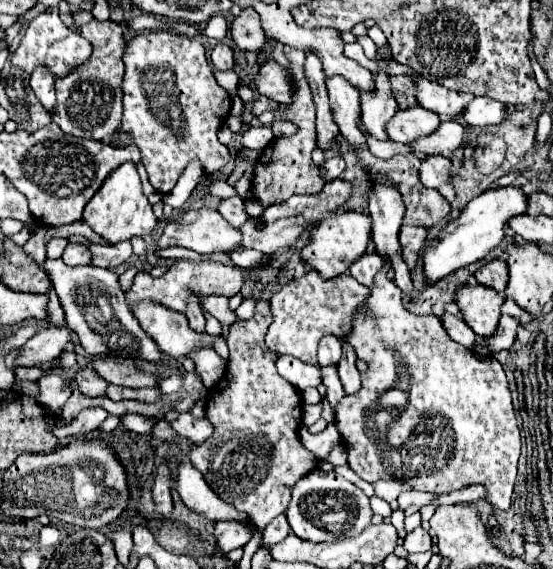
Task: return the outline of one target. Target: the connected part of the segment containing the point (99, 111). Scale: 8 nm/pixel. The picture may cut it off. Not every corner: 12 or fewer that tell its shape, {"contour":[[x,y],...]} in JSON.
{"contour":[[93,19],[93,53],[55,81],[51,117],[97,141],[121,125],[123,27]]}

